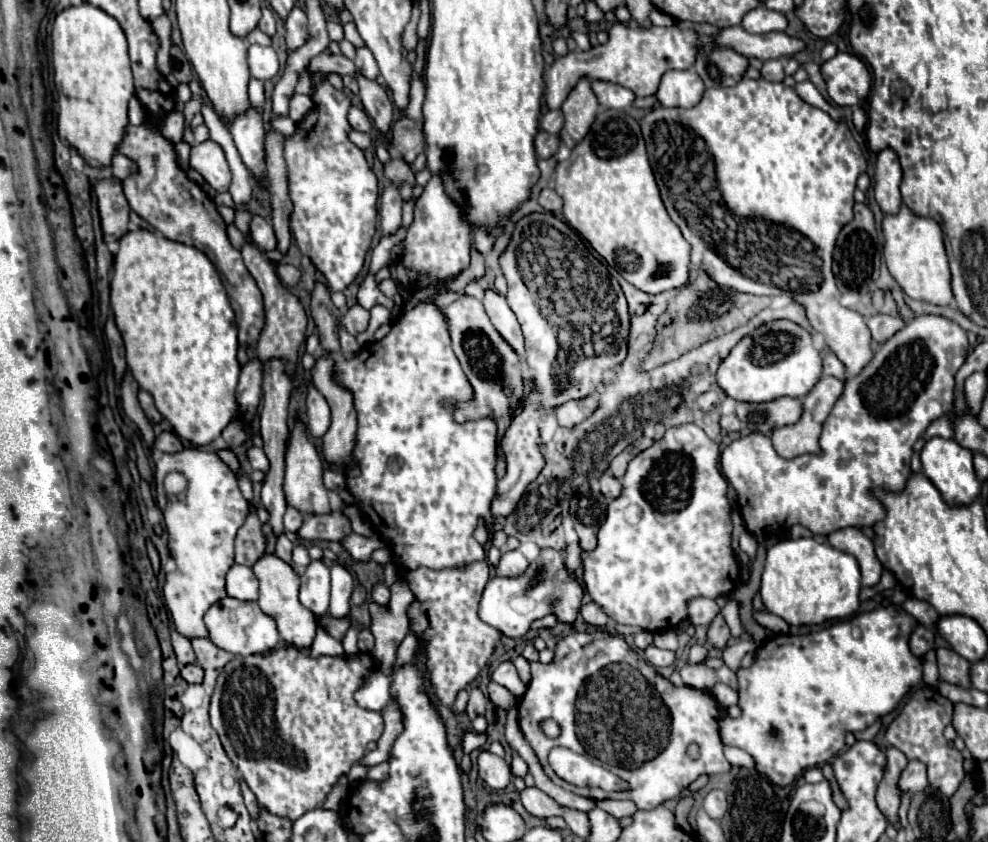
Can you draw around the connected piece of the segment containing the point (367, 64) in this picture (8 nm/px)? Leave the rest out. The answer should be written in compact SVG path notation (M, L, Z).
M358 48L358 50L356 50L354 64L356 64L358 72L360 72L364 78L368 78L368 80L376 80L378 74L380 74L378 62L376 62L374 54L372 54L370 50L366 50L366 48Z

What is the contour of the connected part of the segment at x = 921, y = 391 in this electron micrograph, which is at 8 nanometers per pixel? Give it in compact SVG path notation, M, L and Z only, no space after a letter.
M926 314L914 318L898 334L894 334L874 354L872 362L854 378L846 380L842 396L836 400L830 416L824 422L820 436L820 454L804 454L784 460L776 454L768 436L752 432L734 440L724 448L722 474L738 492L738 502L746 528L758 538L788 530L794 524L806 526L814 534L830 534L848 526L874 526L884 518L884 506L870 494L872 488L902 490L910 476L910 458L914 442L924 434L926 426L952 410L954 402L954 374L962 366L962 350L968 354L966 332L944 316Z

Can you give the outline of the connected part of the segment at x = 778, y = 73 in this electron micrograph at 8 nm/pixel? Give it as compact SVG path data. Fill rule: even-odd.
M766 60L762 66L762 78L770 82L782 82L784 80L784 66L780 60Z

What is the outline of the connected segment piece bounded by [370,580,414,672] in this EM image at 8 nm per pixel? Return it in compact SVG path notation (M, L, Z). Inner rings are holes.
M398 582L396 586L396 602L390 602L388 606L378 606L376 602L370 602L370 614L372 614L372 634L376 638L376 646L372 650L374 658L378 658L378 670L390 672L396 650L402 638L410 630L408 622L408 608L414 602L414 594L408 588L406 582Z

